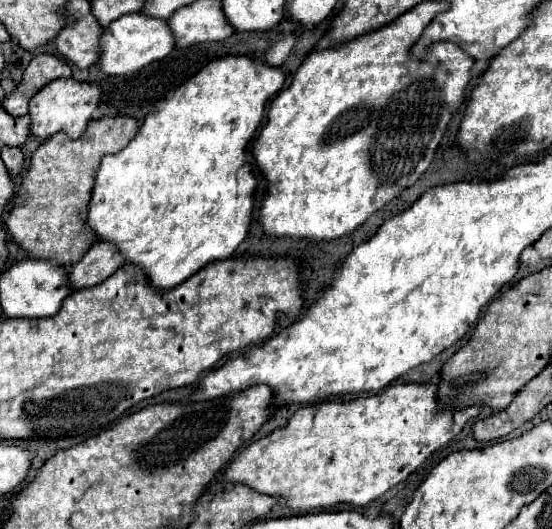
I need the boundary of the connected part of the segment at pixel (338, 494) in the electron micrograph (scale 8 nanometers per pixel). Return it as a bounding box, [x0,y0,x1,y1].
[223,385,479,513]

